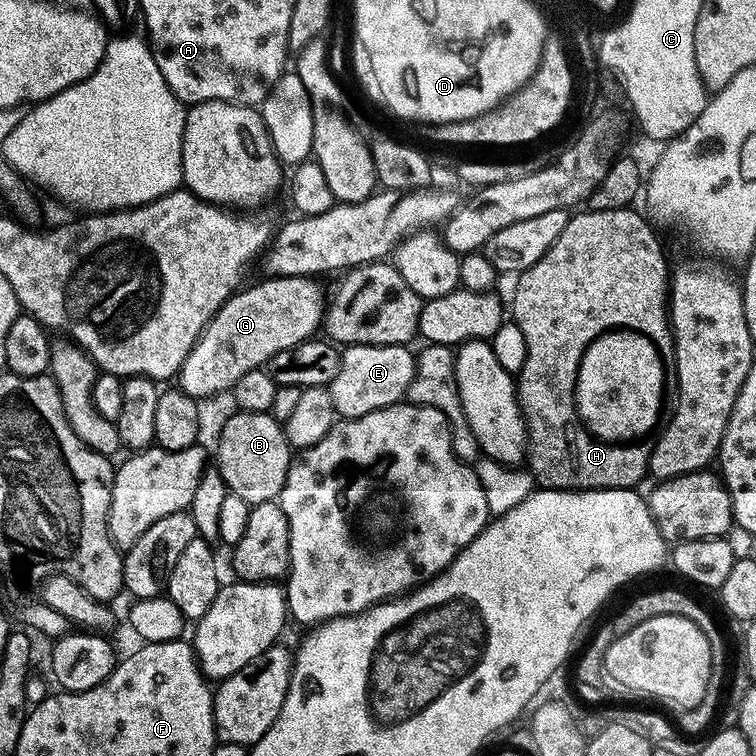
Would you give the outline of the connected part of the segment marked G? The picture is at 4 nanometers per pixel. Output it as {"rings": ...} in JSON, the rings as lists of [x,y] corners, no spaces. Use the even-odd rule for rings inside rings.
{"rings":[[[274,276],[229,296],[196,339],[196,345],[181,366],[178,373],[180,391],[197,398],[227,392],[246,370],[267,365],[268,359],[278,354],[278,350],[313,339],[321,331],[326,307],[326,292],[316,283],[310,276]]]}

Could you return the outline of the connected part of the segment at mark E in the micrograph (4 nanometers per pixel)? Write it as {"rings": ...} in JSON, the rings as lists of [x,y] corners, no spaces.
{"rings":[[[349,344],[340,353],[340,365],[338,366],[338,374],[334,374],[332,383],[327,385],[328,393],[330,398],[334,398],[334,410],[336,411],[337,417],[353,420],[359,416],[365,416],[370,414],[374,410],[379,408],[389,408],[392,404],[399,404],[408,395],[408,387],[410,382],[414,378],[414,370],[416,369],[416,357],[414,355],[413,349],[411,347],[405,346],[403,344]]]}

